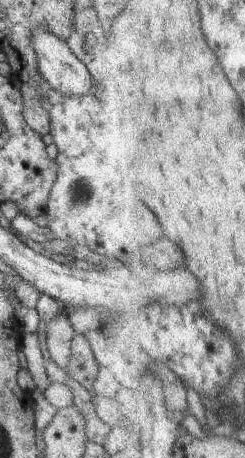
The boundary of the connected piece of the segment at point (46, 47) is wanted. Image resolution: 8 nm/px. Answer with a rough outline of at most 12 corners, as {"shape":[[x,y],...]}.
{"shape":[[35,28],[40,73],[65,96],[91,93],[89,70],[66,40]]}

